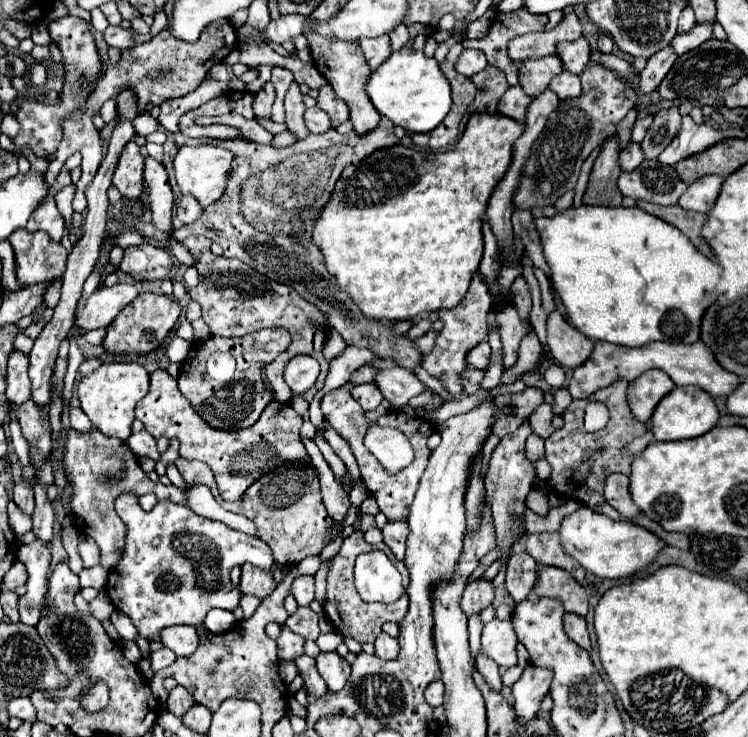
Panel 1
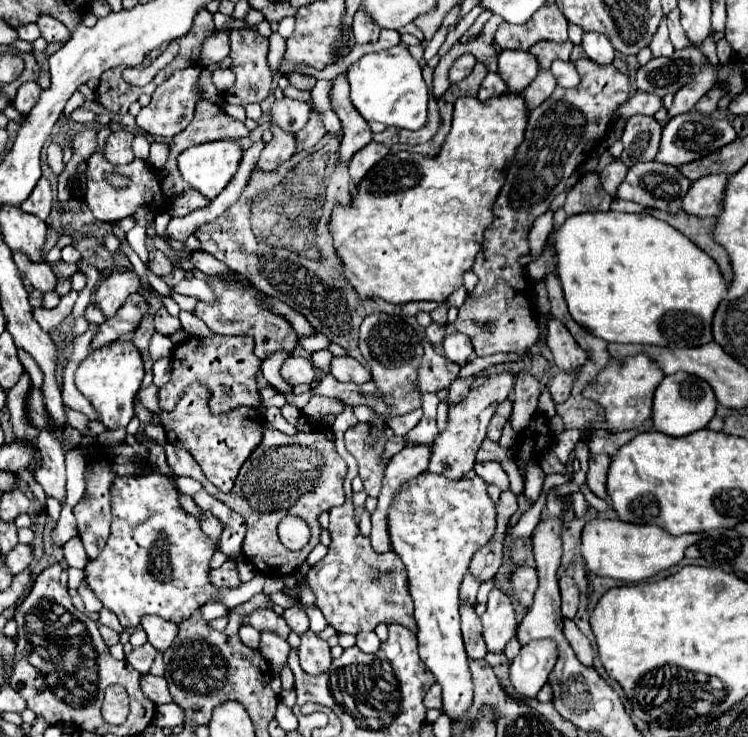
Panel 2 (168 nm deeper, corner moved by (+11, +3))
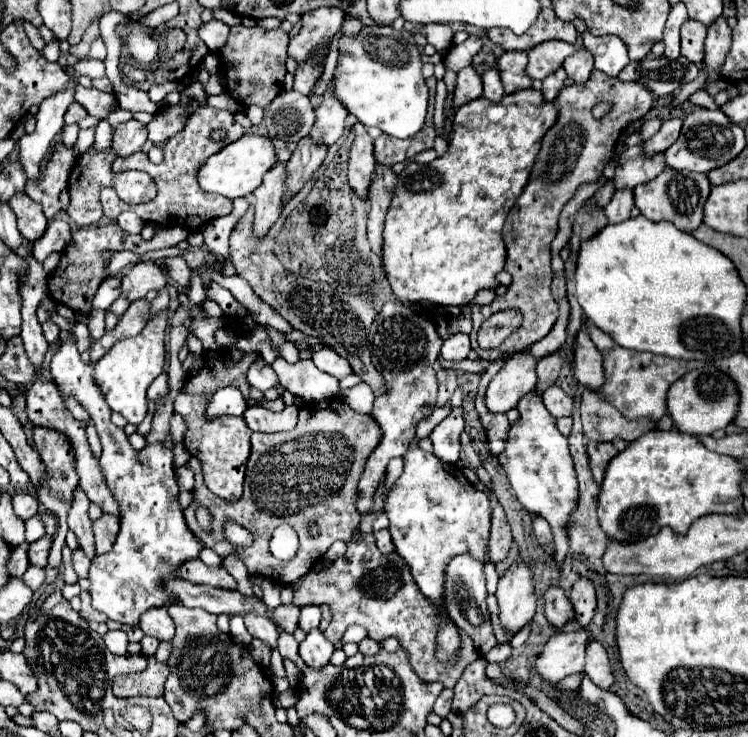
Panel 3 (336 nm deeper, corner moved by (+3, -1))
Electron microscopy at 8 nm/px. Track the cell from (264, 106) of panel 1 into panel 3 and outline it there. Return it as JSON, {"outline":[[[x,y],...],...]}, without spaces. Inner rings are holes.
{"outline":[[[234,26],[230,30],[228,42],[220,50],[220,64],[226,78],[226,92],[242,106],[260,106],[266,108],[276,94],[282,92],[284,76],[286,76],[286,48],[288,48],[290,36],[282,28],[264,30],[260,26],[246,28],[246,26]]]}

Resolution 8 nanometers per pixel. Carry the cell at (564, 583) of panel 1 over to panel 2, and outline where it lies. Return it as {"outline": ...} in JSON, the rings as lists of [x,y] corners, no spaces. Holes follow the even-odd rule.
{"outline":[[[562,576],[560,580],[560,592],[562,592],[562,616],[574,618],[578,610],[578,588],[572,578]]]}

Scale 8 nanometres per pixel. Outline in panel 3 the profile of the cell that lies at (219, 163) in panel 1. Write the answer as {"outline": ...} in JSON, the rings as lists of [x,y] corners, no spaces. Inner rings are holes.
{"outline":[[[246,132],[242,134],[236,142],[228,144],[226,148],[222,148],[218,154],[210,156],[206,160],[206,164],[200,168],[198,172],[198,182],[206,192],[216,192],[220,196],[226,196],[230,200],[238,198],[238,196],[248,196],[252,194],[260,182],[262,176],[276,164],[276,150],[270,138],[254,134],[254,132]]]}

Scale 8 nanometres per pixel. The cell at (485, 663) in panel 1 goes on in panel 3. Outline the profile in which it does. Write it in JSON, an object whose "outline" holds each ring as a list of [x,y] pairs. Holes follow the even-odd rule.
{"outline":[[[458,554],[448,562],[446,582],[444,582],[444,604],[448,606],[448,616],[456,622],[456,626],[464,632],[468,632],[480,650],[480,654],[486,654],[490,648],[496,646],[496,638],[492,634],[490,626],[490,614],[486,608],[486,578],[484,578],[484,562],[472,558],[470,554]]]}

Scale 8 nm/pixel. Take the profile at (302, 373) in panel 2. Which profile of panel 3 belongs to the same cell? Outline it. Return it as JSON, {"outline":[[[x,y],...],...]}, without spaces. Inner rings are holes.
{"outline":[[[276,358],[272,368],[278,374],[280,384],[306,402],[320,402],[340,394],[338,380],[318,370],[312,360],[298,360],[296,364],[288,364],[286,360]]]}

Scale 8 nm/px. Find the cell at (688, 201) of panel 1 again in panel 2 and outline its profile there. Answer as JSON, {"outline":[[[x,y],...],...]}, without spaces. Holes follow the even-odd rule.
{"outline":[[[710,174],[694,180],[688,194],[682,198],[682,210],[696,216],[716,216],[722,206],[722,192],[728,174]]]}

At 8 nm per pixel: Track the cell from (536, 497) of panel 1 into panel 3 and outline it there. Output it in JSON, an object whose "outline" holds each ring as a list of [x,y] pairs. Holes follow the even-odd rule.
{"outline":[[[498,504],[492,508],[492,530],[490,530],[490,542],[488,542],[488,556],[492,562],[500,562],[506,558],[512,544],[512,532],[504,514],[504,508]]]}

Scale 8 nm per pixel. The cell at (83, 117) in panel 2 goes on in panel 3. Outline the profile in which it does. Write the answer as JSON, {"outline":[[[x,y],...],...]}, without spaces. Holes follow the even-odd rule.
{"outline":[[[72,102],[72,106],[68,106],[68,110],[64,114],[64,120],[66,120],[66,124],[76,124],[84,116],[88,116],[86,110],[82,110],[82,106],[78,102]]]}

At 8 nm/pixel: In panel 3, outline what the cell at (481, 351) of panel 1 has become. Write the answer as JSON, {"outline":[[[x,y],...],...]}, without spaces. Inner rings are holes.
{"outline":[[[454,334],[448,340],[444,340],[440,356],[444,360],[464,360],[470,354],[470,338],[468,334]]]}

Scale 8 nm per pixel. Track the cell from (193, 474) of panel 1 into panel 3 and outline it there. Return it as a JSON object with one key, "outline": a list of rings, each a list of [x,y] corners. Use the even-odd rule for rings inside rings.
{"outline":[[[332,398],[332,400],[324,400],[324,402],[304,404],[300,408],[300,414],[298,414],[298,424],[292,432],[276,432],[276,434],[254,432],[250,444],[252,444],[252,450],[250,450],[248,470],[246,470],[246,480],[244,480],[244,496],[236,502],[222,500],[216,494],[210,494],[204,488],[200,460],[190,458],[188,466],[194,472],[196,484],[192,490],[194,498],[192,498],[190,506],[184,510],[186,526],[192,530],[192,534],[196,534],[196,538],[200,538],[200,542],[204,546],[218,552],[220,558],[224,558],[224,522],[234,522],[234,524],[244,526],[254,536],[252,546],[250,548],[228,546],[226,554],[236,554],[246,564],[250,576],[272,578],[272,582],[280,582],[280,584],[294,584],[298,578],[302,578],[304,574],[308,574],[312,570],[312,566],[326,554],[326,550],[330,548],[330,544],[334,540],[348,542],[352,538],[354,530],[358,528],[360,514],[356,512],[356,506],[354,506],[356,504],[356,486],[358,486],[360,474],[364,470],[364,458],[368,458],[368,454],[372,454],[372,448],[376,448],[380,444],[380,426],[376,426],[376,422],[372,422],[372,414],[358,414],[344,400]],[[196,506],[206,506],[212,512],[212,516],[214,516],[214,532],[212,534],[204,532],[196,524],[196,516],[194,516]],[[312,522],[318,524],[318,536],[316,538],[310,538],[310,524]],[[280,524],[290,524],[292,528],[296,528],[296,532],[300,536],[300,550],[298,550],[296,558],[292,558],[290,562],[276,560],[268,550],[270,536],[272,536],[274,528]]]}

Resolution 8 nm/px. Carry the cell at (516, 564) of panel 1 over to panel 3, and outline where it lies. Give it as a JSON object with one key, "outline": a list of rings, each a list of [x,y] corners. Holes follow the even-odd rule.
{"outline":[[[548,588],[544,594],[544,610],[546,610],[546,618],[550,624],[554,624],[556,628],[566,626],[568,622],[574,620],[574,610],[572,610],[572,602],[566,596],[566,592],[562,588]]]}

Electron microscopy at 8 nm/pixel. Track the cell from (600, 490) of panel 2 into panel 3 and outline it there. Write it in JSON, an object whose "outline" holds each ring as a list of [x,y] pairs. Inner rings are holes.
{"outline":[[[588,440],[586,446],[588,446],[588,458],[590,458],[592,476],[600,484],[602,478],[604,478],[604,470],[608,466],[608,462],[618,454],[618,450],[610,442],[596,442],[596,440]]]}

